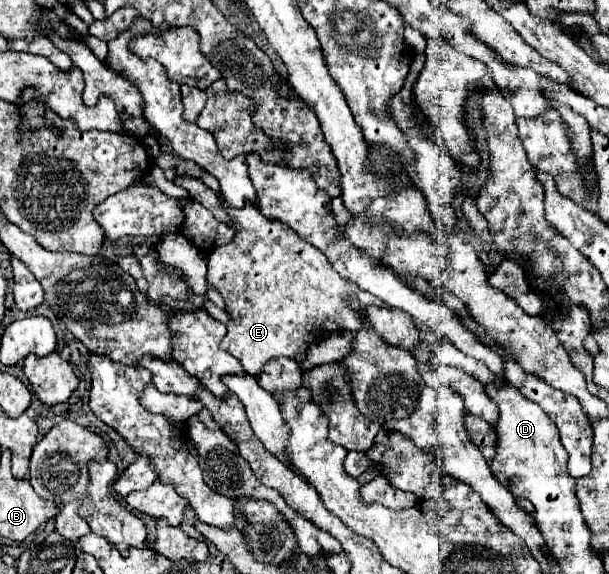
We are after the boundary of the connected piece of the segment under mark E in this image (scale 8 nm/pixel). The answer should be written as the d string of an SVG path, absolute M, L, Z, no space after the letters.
M251 201L243 209L231 209L227 203L223 207L237 227L237 233L229 245L217 247L207 257L207 281L221 293L229 315L221 349L239 359L249 375L259 375L271 359L295 359L303 355L313 337L325 331L359 329L361 315L349 307L349 295L359 297L363 313L369 305L383 305L377 297L339 277L319 249L307 245L287 225L263 217Z

